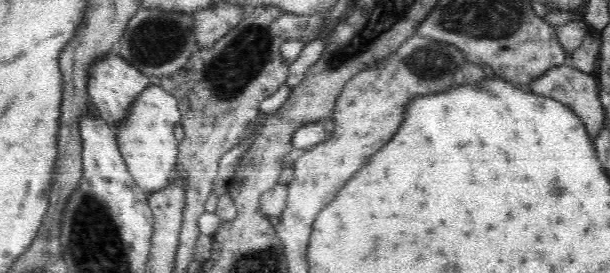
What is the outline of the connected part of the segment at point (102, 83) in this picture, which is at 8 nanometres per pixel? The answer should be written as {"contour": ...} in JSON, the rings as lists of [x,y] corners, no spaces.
{"contour":[[[116,52],[103,55],[97,63],[87,67],[87,93],[92,109],[103,118],[109,126],[119,127],[123,119],[127,119],[133,101],[149,87],[149,78],[143,75],[137,67],[133,67],[126,59],[119,57]]]}

